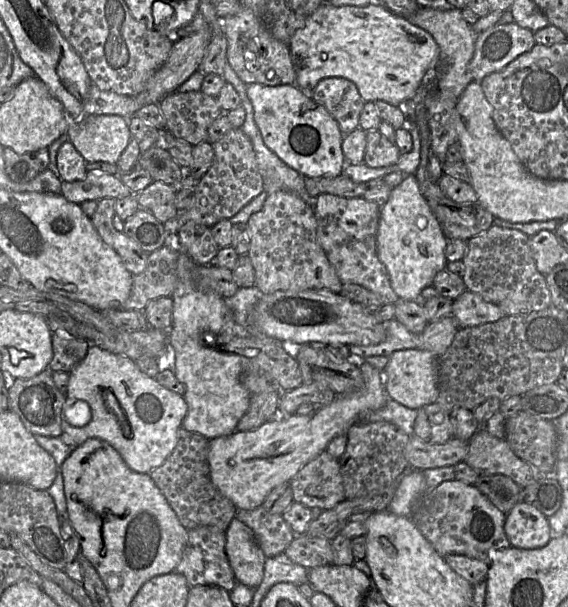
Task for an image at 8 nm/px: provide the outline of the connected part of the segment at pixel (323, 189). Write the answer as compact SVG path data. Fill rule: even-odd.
M341 173L337 177L304 177L307 192L314 197L332 194L341 197L362 197L364 182L354 182Z

